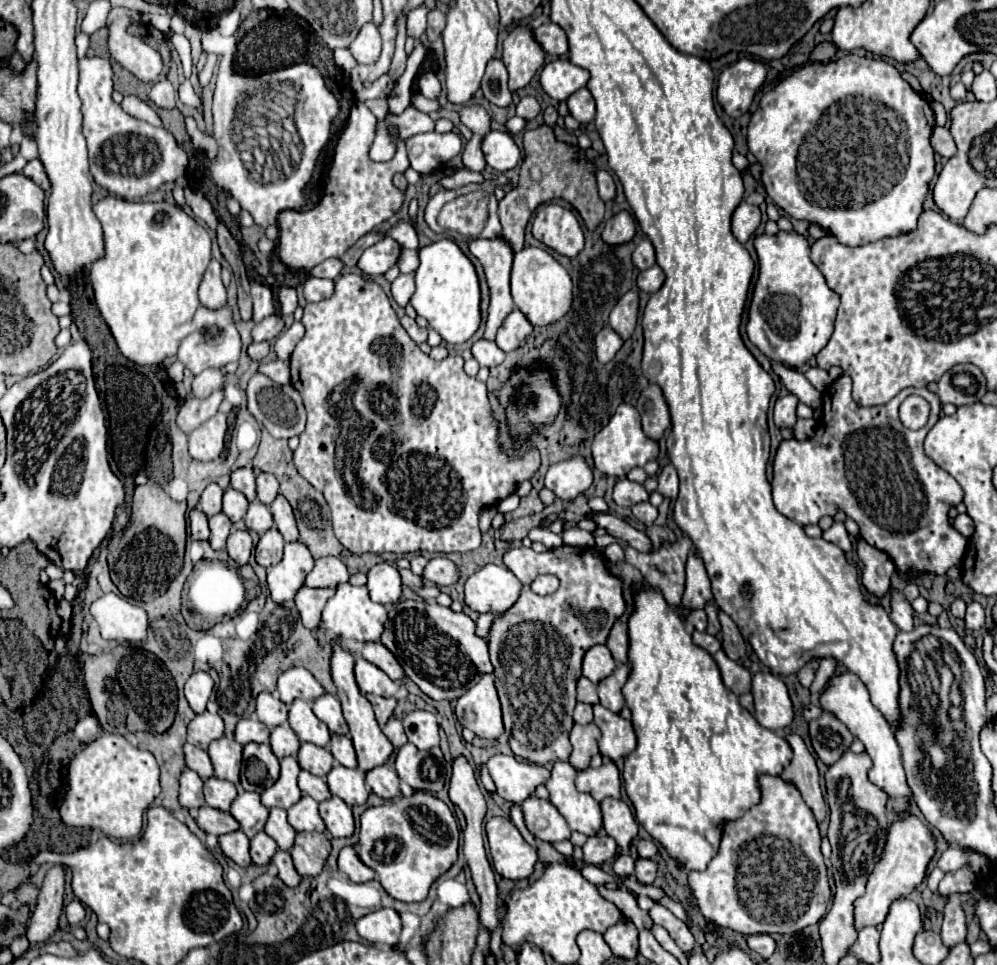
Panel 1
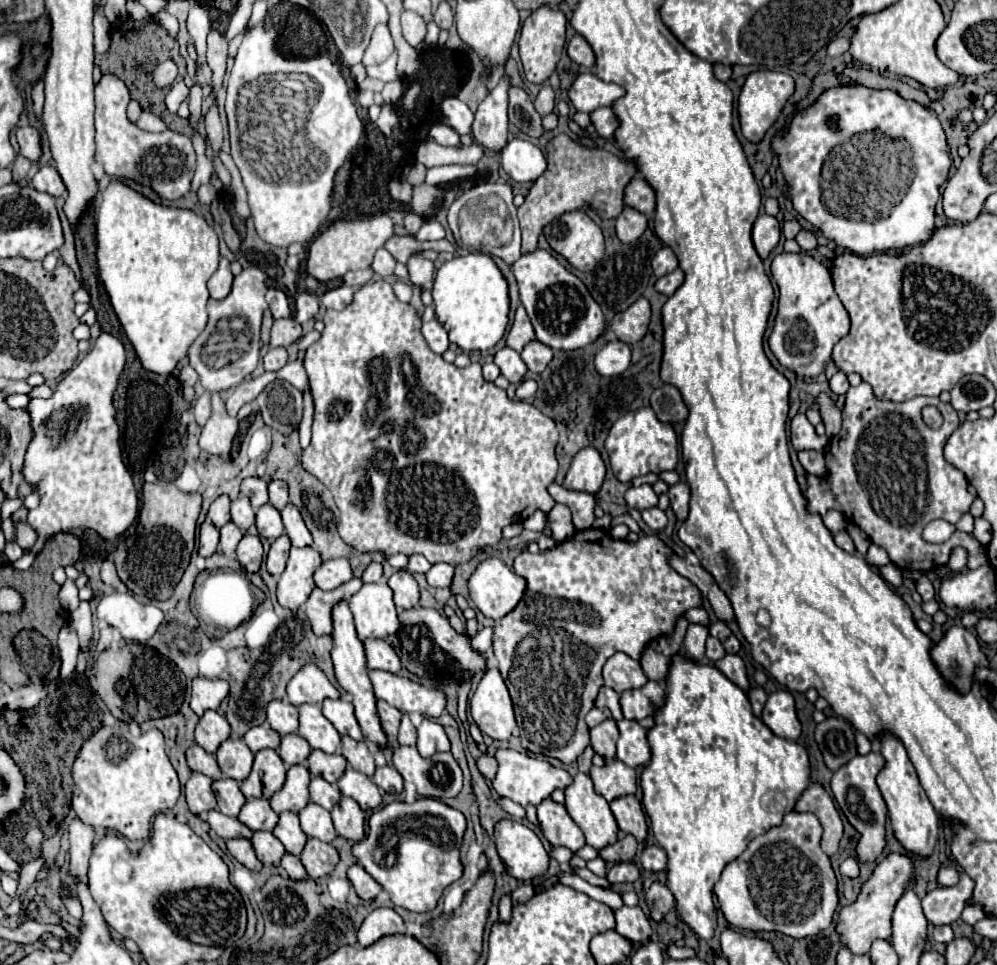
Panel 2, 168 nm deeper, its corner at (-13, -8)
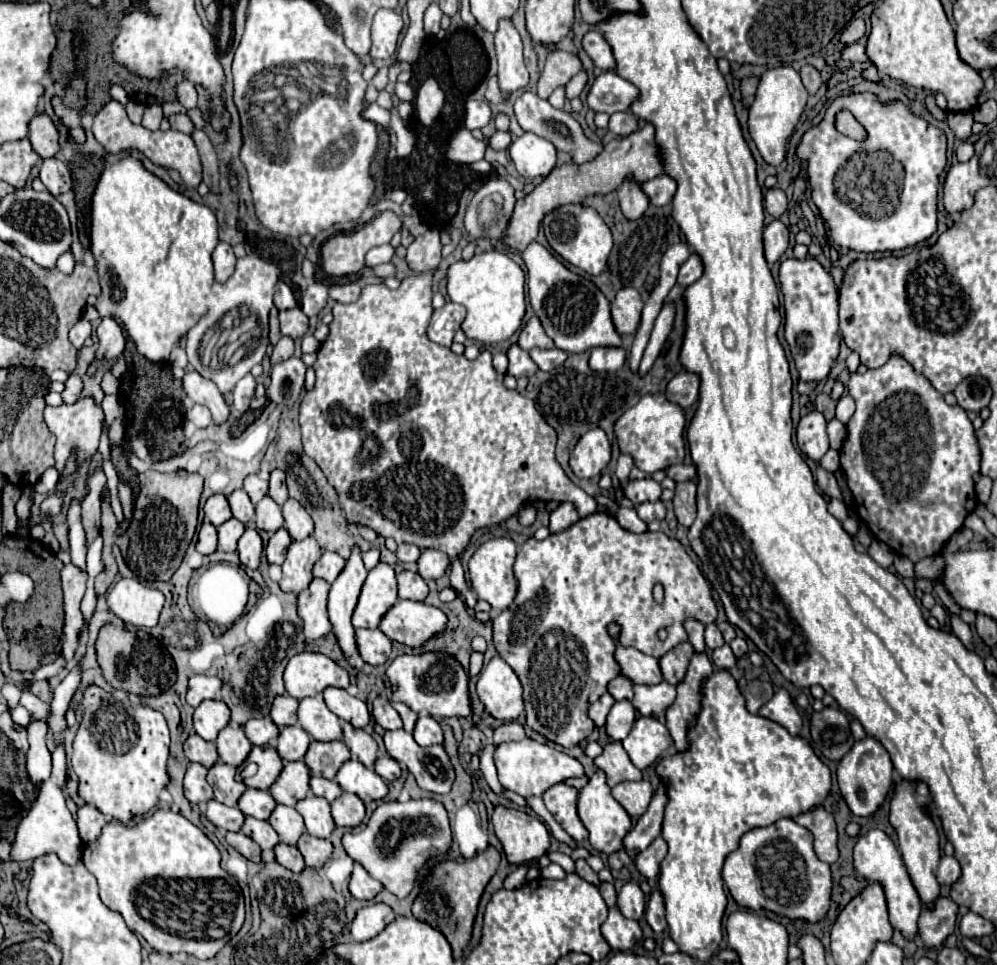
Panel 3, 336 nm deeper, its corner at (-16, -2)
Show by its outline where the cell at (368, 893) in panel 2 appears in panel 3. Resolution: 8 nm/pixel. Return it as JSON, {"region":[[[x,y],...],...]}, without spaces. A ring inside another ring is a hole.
{"region":[[[354,864],[354,872],[350,878],[350,894],[358,900],[370,902],[376,898],[376,894],[382,890],[382,884],[374,880],[360,864]]]}

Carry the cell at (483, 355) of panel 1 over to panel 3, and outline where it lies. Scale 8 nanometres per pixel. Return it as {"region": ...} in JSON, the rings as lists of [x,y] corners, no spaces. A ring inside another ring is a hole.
{"region":[[[518,344],[510,346],[508,350],[508,360],[510,360],[510,366],[508,366],[508,374],[512,374],[514,378],[530,378],[538,372],[538,366],[534,364],[534,360],[530,358],[530,354],[526,350],[522,350]]]}

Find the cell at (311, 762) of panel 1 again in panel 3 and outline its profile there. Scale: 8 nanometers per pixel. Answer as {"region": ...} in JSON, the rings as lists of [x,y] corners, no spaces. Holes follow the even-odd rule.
{"region":[[[342,740],[310,742],[310,748],[304,756],[310,774],[322,778],[334,778],[346,760],[350,760],[350,750]]]}

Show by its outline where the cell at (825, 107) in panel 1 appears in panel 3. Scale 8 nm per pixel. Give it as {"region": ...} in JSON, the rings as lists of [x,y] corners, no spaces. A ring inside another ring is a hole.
{"region":[[[852,94],[836,98],[824,114],[824,120],[810,128],[798,144],[798,156],[808,162],[808,180],[812,186],[812,200],[822,218],[830,226],[830,238],[838,246],[856,252],[892,252],[924,242],[936,232],[936,198],[938,178],[946,168],[946,134],[944,130],[914,116],[902,102],[884,106],[874,94]],[[848,110],[868,130],[868,138],[858,142],[840,134],[834,128],[836,114]]]}

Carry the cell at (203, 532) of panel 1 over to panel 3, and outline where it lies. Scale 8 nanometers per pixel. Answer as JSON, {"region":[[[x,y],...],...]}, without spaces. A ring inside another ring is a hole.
{"region":[[[204,520],[204,524],[202,524],[202,528],[200,528],[200,532],[198,532],[198,542],[196,542],[196,550],[200,552],[200,554],[212,554],[214,550],[216,550],[216,546],[218,546],[218,532],[216,532],[216,528],[208,522],[208,520]]]}

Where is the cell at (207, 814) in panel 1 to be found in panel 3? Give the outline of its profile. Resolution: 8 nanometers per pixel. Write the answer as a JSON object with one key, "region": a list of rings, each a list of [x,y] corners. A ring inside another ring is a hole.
{"region":[[[208,800],[208,808],[206,808],[206,818],[224,830],[232,830],[238,832],[244,824],[244,814],[240,812],[240,808],[230,808],[222,802],[216,800]]]}

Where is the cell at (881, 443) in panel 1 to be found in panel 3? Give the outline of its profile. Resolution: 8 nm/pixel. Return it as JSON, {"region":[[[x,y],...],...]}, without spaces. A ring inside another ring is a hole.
{"region":[[[892,354],[884,366],[868,370],[866,374],[852,374],[848,392],[856,400],[856,412],[846,424],[848,436],[840,450],[840,464],[846,470],[850,466],[846,476],[854,494],[854,510],[858,510],[874,538],[896,554],[912,562],[938,554],[978,504],[974,484],[976,476],[980,476],[980,446],[966,410],[948,406],[930,380],[916,372],[900,354]]]}

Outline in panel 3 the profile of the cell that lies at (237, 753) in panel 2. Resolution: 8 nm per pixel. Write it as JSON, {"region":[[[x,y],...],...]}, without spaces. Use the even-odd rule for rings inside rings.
{"region":[[[228,724],[226,728],[220,730],[220,734],[216,738],[216,746],[218,746],[220,760],[224,760],[226,764],[230,764],[234,768],[238,768],[252,750],[250,740],[242,732],[242,728],[236,724]]]}

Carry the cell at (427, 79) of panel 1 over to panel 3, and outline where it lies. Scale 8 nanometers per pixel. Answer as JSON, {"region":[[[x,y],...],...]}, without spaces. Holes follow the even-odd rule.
{"region":[[[468,100],[466,102],[466,118],[464,124],[468,130],[474,128],[484,128],[492,122],[492,108],[488,102],[480,102],[480,100]]]}

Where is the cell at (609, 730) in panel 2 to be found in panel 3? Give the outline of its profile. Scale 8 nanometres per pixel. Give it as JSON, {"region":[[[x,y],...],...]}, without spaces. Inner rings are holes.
{"region":[[[630,700],[616,702],[608,714],[608,720],[606,720],[608,738],[624,740],[630,734],[634,722],[636,722],[636,710],[634,710],[632,702]]]}

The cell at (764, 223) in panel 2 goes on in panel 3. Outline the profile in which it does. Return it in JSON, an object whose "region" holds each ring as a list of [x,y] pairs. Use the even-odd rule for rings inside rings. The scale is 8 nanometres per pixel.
{"region":[[[774,220],[770,226],[766,226],[766,230],[764,230],[766,262],[768,264],[778,262],[782,258],[782,254],[786,252],[786,248],[790,246],[788,242],[790,242],[790,232],[780,220]]]}

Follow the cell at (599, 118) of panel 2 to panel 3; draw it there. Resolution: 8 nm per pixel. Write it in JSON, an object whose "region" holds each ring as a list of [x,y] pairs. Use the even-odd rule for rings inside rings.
{"region":[[[616,112],[610,116],[610,124],[608,124],[608,130],[614,132],[616,136],[628,136],[632,132],[636,132],[640,126],[638,126],[638,118],[634,114],[628,114],[628,112]]]}

